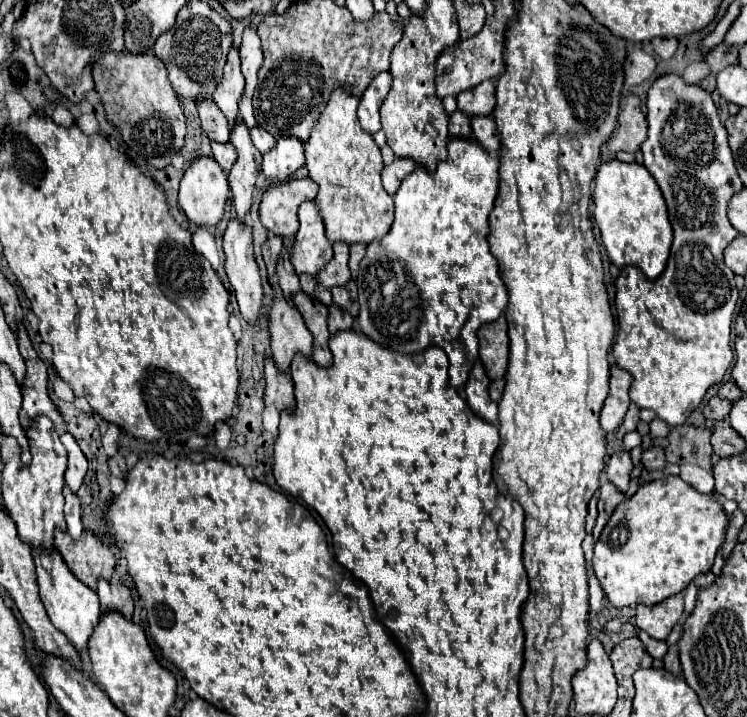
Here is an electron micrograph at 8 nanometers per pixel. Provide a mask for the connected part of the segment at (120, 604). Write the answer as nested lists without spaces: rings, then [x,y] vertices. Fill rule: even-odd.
[[[101,579],[97,583],[97,595],[101,599],[101,609],[107,611],[117,611],[125,619],[133,617],[133,599],[129,595],[129,587],[125,587],[119,581],[105,581]]]

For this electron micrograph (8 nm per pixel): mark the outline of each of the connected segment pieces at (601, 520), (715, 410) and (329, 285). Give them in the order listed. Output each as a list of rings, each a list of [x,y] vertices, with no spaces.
[[[603,481],[599,487],[599,517],[593,529],[593,539],[597,541],[597,537],[601,535],[603,527],[607,525],[611,513],[615,511],[615,507],[625,499],[625,495],[619,489],[613,489],[613,485],[609,485],[609,481]]]
[[[711,397],[711,401],[705,405],[703,415],[711,421],[723,421],[731,411],[731,403],[721,397]]]
[[[343,243],[333,245],[333,259],[325,265],[325,269],[317,275],[317,285],[325,287],[325,289],[333,289],[333,287],[343,287],[345,281],[351,279],[347,261],[349,261],[349,247],[345,247]]]

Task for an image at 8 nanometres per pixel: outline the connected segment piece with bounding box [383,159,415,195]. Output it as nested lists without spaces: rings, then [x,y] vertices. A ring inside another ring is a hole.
[[[395,159],[391,165],[387,165],[383,169],[383,187],[385,187],[385,191],[389,195],[395,195],[395,191],[401,185],[401,181],[405,179],[405,175],[413,173],[413,169],[415,169],[413,161],[397,161]]]

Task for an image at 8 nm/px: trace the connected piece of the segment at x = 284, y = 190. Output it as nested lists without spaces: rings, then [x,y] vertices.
[[[293,179],[269,187],[261,199],[259,215],[265,229],[279,237],[293,237],[299,229],[297,209],[303,201],[313,201],[317,183],[311,179]]]

